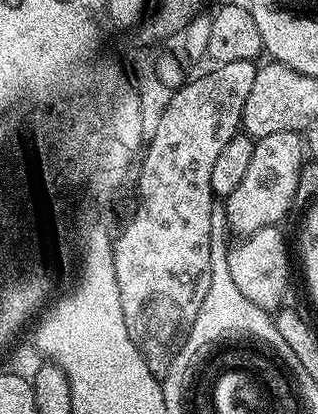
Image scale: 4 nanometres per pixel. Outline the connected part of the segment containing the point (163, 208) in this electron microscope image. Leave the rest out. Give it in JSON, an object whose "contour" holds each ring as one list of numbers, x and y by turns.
{"contour":[[240,61,239,63,214,64,210,73,205,73,202,77,197,77,194,81,189,81,177,94,169,97,169,105,163,111,155,137,144,146,141,158,142,167,135,188,137,195,137,210,129,217,129,222,121,229,121,234,115,237,112,242,113,262,115,263,115,279,119,283,119,299,123,303,123,319,127,319,127,331,151,372,164,375,169,371,169,364,177,350,180,348,185,336,191,331,191,323,195,323,195,315,199,315,199,303,203,295,207,295,207,287,211,283,211,239,215,235,213,229,213,201,215,194,211,187,211,167,215,167,215,159,219,157,219,151,232,137,238,136,241,129,241,112,243,103,247,103,247,95,251,95,251,83,255,83,255,75,258,66,252,61]]}

